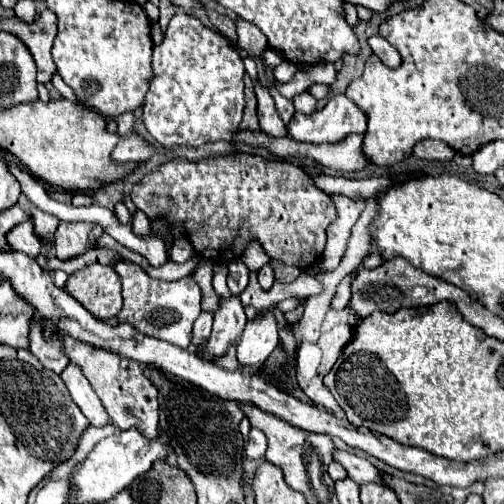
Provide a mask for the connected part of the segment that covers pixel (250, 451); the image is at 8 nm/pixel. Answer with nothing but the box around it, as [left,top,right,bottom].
[245,428,267,460]

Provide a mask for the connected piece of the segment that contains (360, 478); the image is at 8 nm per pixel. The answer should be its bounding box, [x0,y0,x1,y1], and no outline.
[333,448,385,484]

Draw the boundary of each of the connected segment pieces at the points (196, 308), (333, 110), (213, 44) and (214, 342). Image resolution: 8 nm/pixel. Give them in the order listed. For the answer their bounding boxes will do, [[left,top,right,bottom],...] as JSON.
[[111,260,201,348],[287,94,367,144],[143,12,243,148],[205,296,247,356]]

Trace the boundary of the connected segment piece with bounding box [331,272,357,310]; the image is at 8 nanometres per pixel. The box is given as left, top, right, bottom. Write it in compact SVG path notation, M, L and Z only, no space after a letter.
M351 272L351 274L339 284L337 294L335 294L333 302L331 302L331 308L333 308L333 310L341 310L341 308L345 308L345 306L349 304L349 300L351 300L351 282L353 282L355 278L357 278L357 272Z

